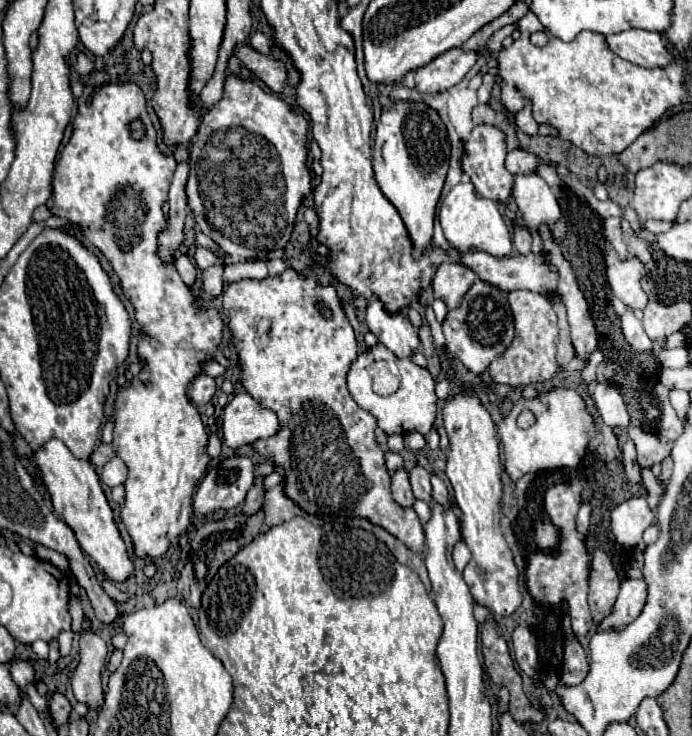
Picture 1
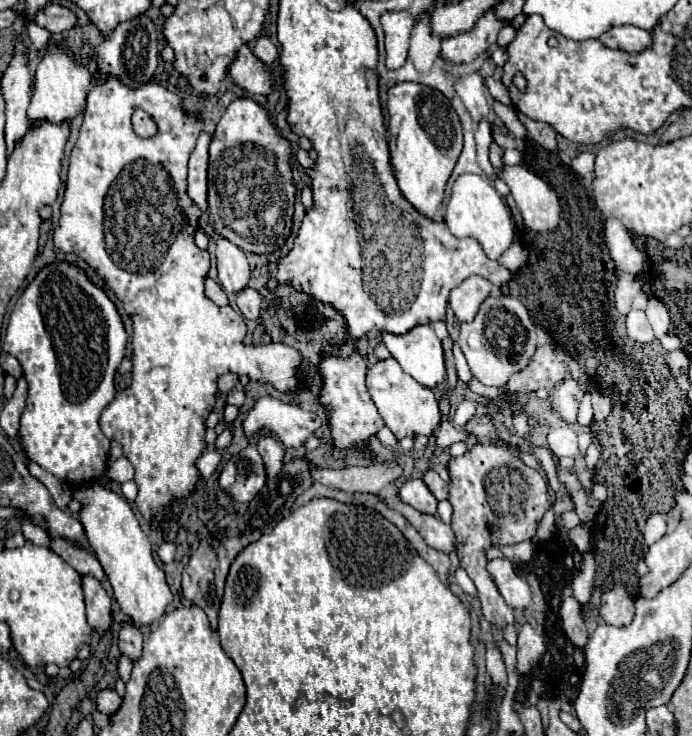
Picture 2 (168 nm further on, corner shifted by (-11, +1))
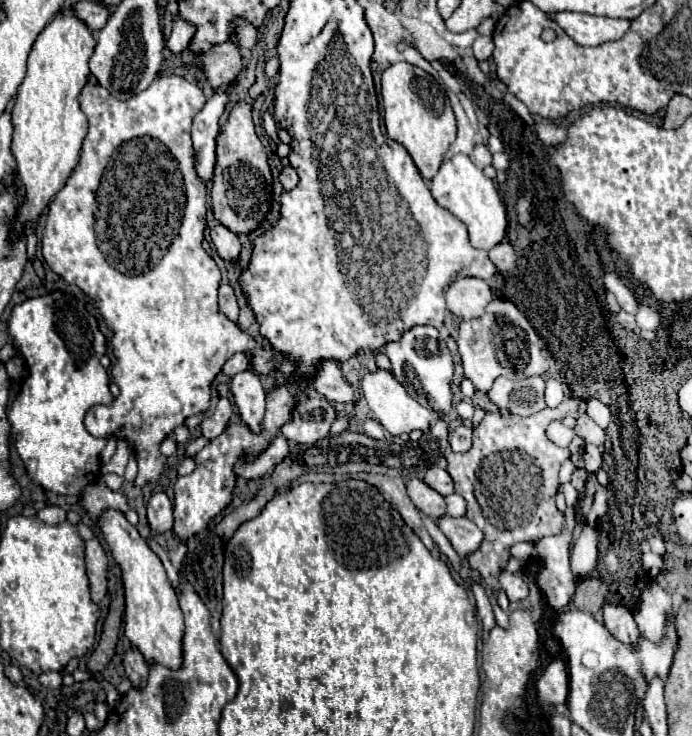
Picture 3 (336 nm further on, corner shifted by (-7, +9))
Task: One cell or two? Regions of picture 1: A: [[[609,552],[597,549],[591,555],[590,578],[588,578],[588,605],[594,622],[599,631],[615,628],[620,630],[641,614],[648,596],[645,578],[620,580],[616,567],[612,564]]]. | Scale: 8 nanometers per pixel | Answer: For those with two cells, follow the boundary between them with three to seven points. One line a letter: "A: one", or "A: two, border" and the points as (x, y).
A: two, border (621, 581), (612, 610), (596, 628)

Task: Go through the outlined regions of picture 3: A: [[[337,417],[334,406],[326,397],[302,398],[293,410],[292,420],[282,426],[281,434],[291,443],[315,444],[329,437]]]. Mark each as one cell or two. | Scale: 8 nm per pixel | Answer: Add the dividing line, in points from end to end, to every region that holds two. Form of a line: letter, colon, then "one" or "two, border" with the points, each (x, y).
A: one

